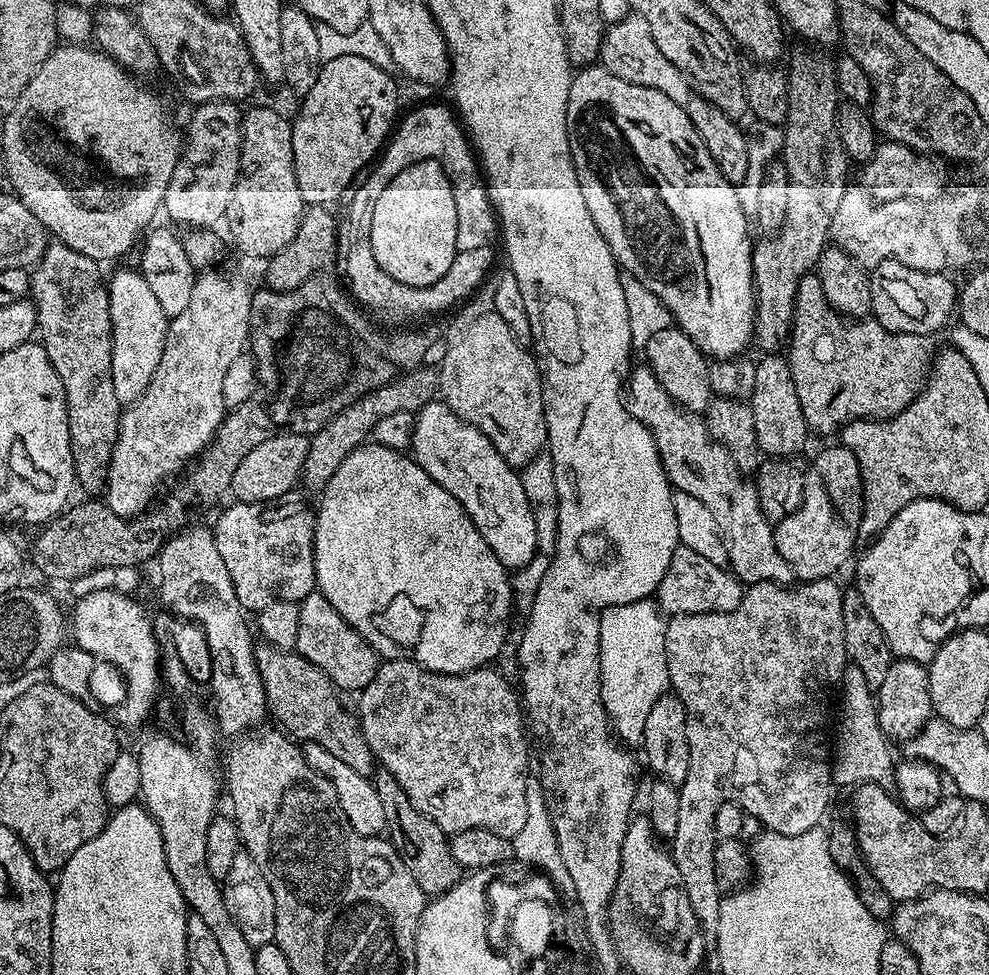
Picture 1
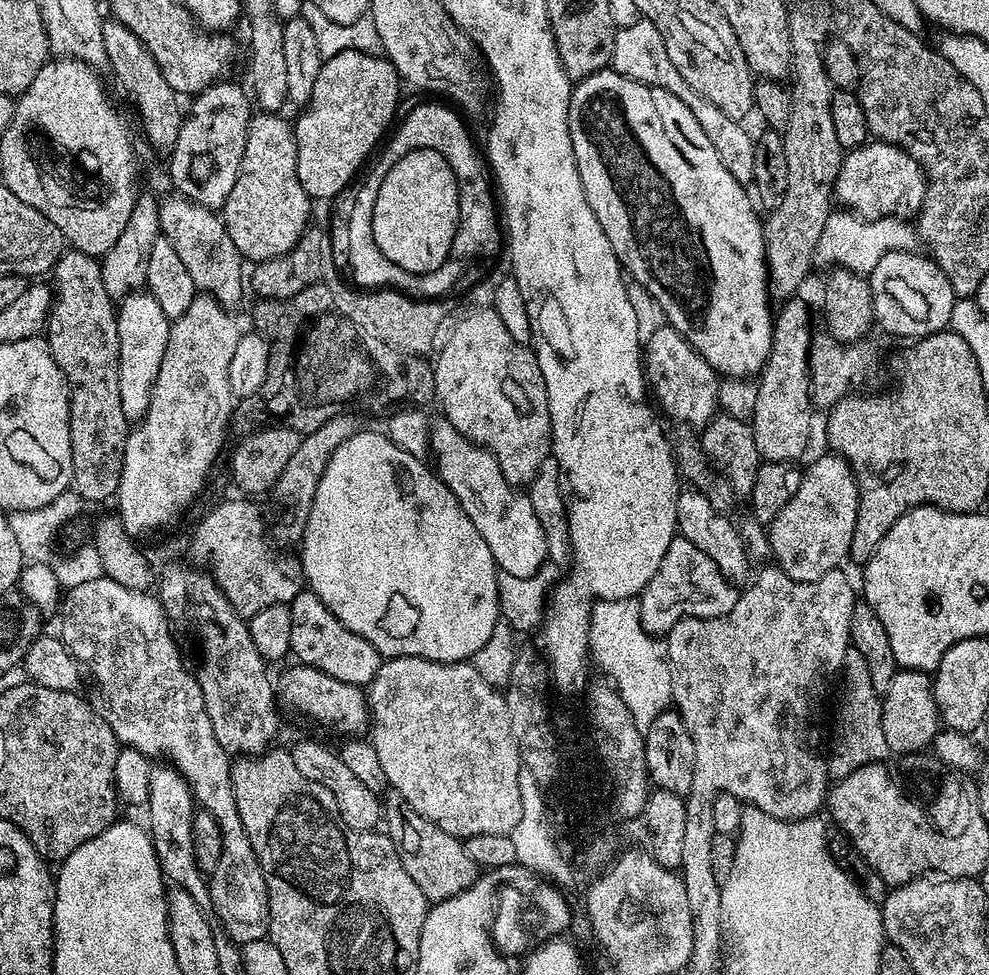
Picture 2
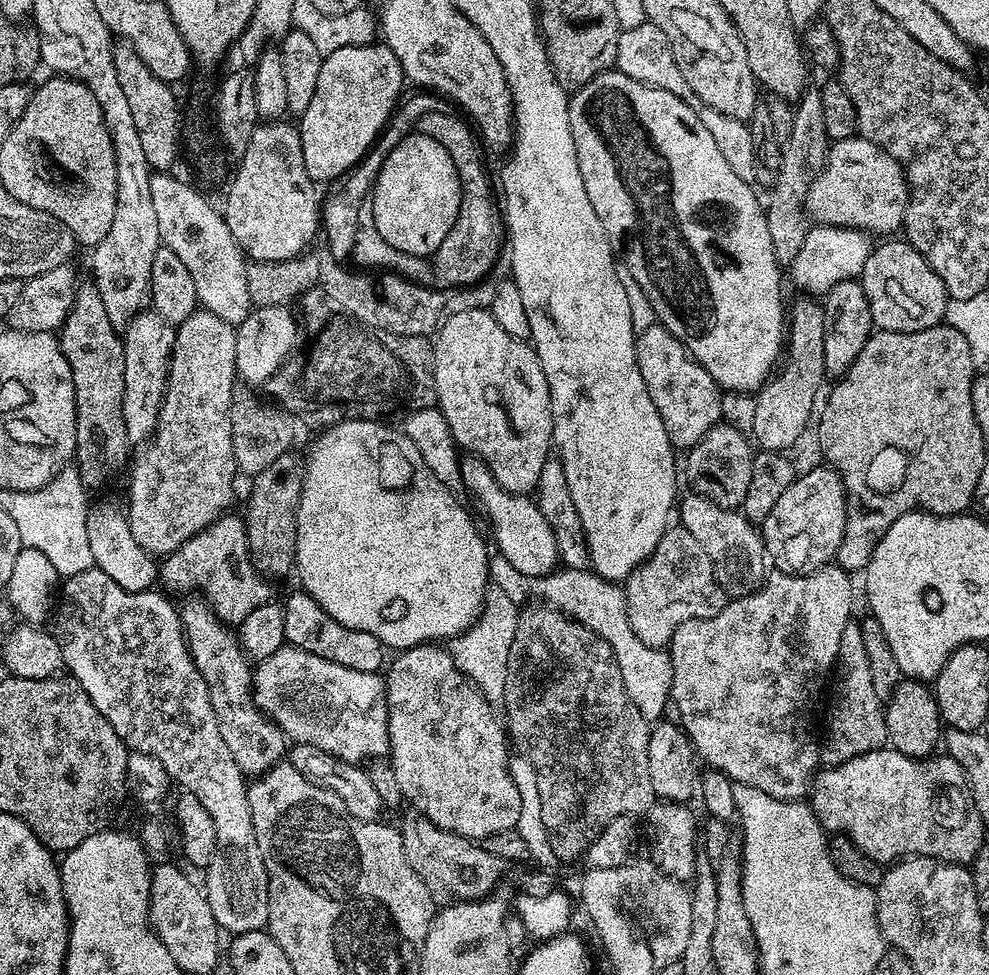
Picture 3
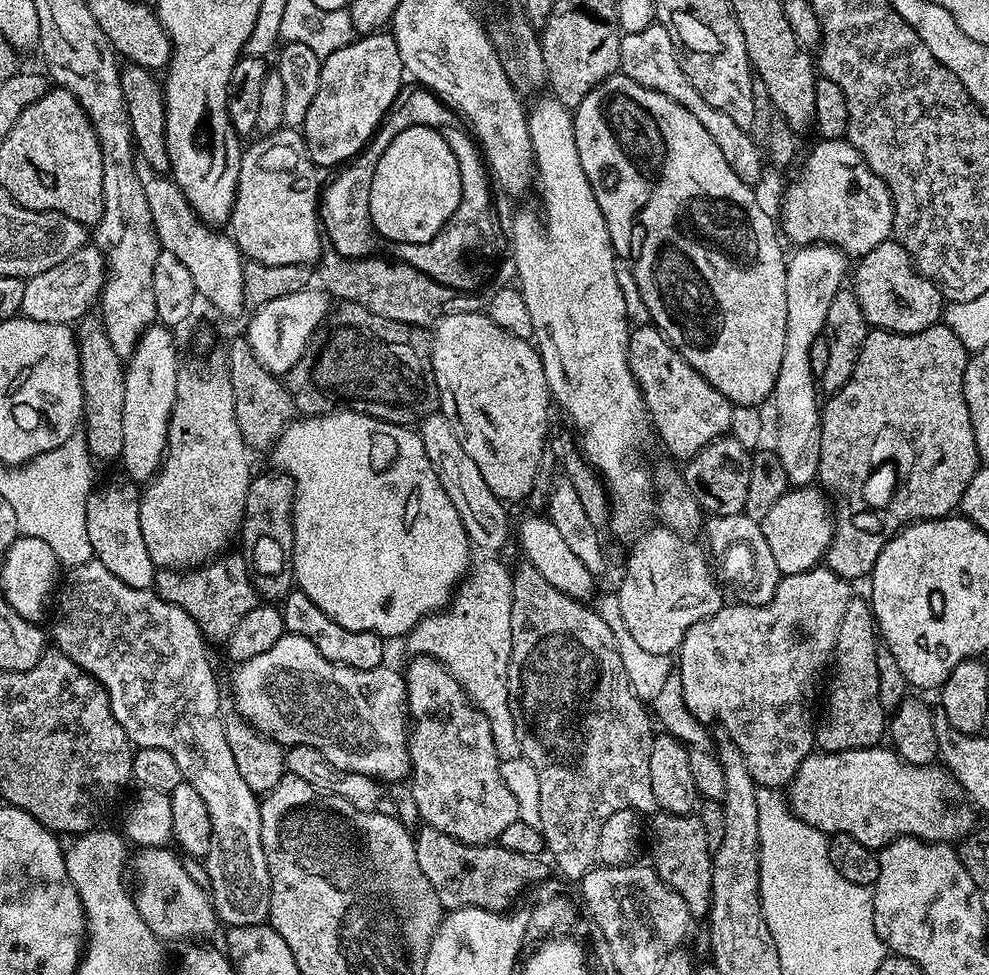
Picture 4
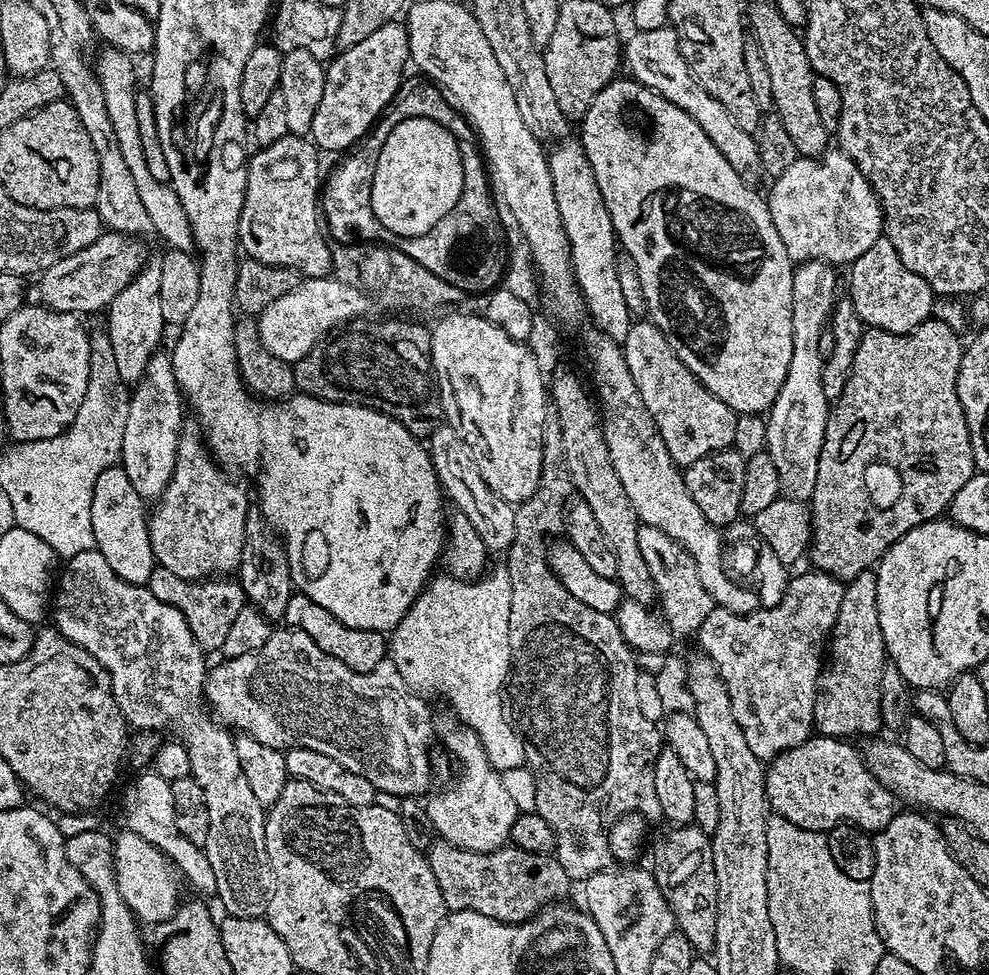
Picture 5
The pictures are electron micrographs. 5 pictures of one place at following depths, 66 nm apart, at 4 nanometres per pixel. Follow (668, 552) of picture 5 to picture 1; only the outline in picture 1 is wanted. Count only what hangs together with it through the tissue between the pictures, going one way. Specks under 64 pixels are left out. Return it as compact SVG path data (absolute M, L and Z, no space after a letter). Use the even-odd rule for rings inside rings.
M683 546L674 550L670 566L662 582L654 589L654 600L661 613L669 617L682 614L702 614L703 612L729 612L742 602L745 585L741 584L727 567L720 567Z

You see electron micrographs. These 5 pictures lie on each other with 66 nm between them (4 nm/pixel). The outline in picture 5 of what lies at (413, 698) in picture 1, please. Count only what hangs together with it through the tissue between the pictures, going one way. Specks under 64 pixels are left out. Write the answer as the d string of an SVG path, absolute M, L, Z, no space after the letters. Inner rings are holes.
M452 722L444 732L444 744L461 764L460 777L449 788L433 791L427 797L428 821L432 823L433 833L448 844L471 852L493 852L505 847L518 813L510 794L502 786L500 773L490 758L486 758L478 734L472 728Z

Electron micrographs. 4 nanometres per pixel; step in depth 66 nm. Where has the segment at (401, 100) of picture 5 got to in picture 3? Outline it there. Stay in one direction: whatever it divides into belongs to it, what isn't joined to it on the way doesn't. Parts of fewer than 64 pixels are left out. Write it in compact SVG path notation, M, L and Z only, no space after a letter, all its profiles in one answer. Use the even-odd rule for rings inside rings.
M420 95L424 96L412 96L408 101L405 99L403 103L399 105L398 111L389 119L388 123L385 124L383 132L376 137L376 142L369 148L368 153L366 153L349 172L344 173L339 180L335 181L335 183L329 187L332 189L330 189L325 196L323 193L322 207L320 210L322 236L328 239L326 250L335 260L344 262L352 256L360 204L363 203L364 200L369 199L372 187L376 184L376 179L380 173L382 162L386 162L390 150L394 150L394 146L398 146L398 142L402 142L405 136L413 131L414 126L418 124L422 116L437 111L438 104L436 104L437 97L435 95Z

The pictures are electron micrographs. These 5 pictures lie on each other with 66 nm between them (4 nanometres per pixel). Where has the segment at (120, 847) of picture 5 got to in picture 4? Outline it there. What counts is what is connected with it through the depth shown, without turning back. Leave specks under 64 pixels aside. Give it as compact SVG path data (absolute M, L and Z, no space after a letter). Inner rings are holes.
M168 846L141 847L136 853L130 860L131 871L132 868L136 871L134 899L138 906L138 914L142 914L142 922L146 922L148 929L161 942L196 942L199 941L196 940L199 936L210 935L216 924L218 925L216 909L212 907L209 893L187 874L185 861Z

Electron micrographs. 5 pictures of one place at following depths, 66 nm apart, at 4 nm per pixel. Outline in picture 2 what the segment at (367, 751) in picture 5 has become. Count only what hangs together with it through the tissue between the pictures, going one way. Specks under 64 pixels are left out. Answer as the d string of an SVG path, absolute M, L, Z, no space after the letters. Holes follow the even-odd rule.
M296 662L293 665L293 668L286 669L284 677L278 680L278 700L283 707L285 704L288 708L297 708L302 715L309 716L314 723L321 724L324 728L336 727L340 732L348 732L344 734L360 734L363 733L360 732L363 728L365 731L369 727L370 713L366 703L366 696L357 685L342 682L310 664Z

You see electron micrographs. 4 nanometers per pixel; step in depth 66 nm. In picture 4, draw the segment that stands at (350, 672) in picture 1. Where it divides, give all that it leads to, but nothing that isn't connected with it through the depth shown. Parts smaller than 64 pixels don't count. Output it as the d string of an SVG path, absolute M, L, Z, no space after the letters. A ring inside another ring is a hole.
M299 590L289 592L282 601L282 611L284 613L284 631L308 638L318 650L318 654L322 654L322 658L354 670L374 670L385 663L385 637L373 632L346 630L346 626L338 626L338 622L334 622L334 618L322 614L322 610L318 610L318 606L314 606L314 602L310 602L310 598L306 598L304 592Z

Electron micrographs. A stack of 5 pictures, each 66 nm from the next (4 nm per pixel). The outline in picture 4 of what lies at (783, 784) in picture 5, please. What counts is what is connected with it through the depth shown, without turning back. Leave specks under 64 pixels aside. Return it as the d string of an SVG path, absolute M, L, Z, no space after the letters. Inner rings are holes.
M877 746L845 752L813 751L802 766L798 766L794 778L787 784L786 799L798 819L820 832L845 832L862 842L862 846L879 850L888 847L900 836L916 836L929 842L956 842L967 837L973 831L973 809L952 808L948 812L948 796L955 792L958 792L958 785L947 768L936 764L908 764L891 747Z

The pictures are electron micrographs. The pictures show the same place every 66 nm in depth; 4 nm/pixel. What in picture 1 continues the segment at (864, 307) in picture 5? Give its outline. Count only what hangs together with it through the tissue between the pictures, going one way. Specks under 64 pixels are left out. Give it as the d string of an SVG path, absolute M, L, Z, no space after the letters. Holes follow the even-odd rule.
M883 260L880 265L871 273L870 279L872 281L872 310L871 315L874 317L878 323L882 326L886 326L886 330L890 330L891 332L901 332L902 334L922 334L923 336L931 336L933 334L939 333L939 328L943 326L944 323L947 322L948 319L953 319L954 309L958 304L958 288L957 285L952 285L950 281L948 281L949 277L942 272L923 272L922 270L916 270L911 268L910 266L906 266L902 262L898 262L897 260Z

